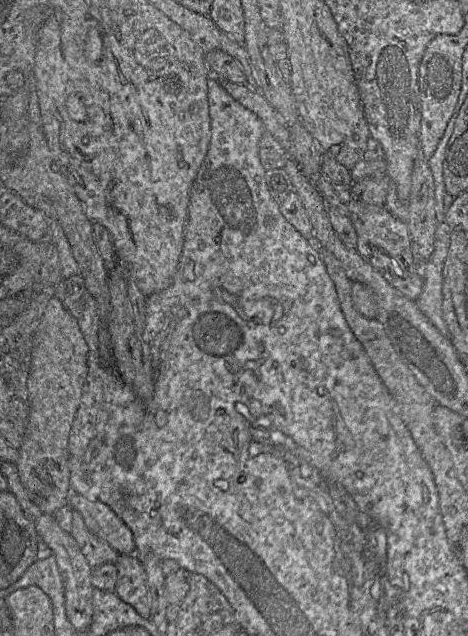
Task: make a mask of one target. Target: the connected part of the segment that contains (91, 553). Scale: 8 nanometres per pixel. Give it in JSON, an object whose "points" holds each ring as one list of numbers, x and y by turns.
{"points":[[72,509,71,512,72,521,69,533,77,542,90,567,95,568,105,563,114,563,120,554,87,529,78,511]]}

